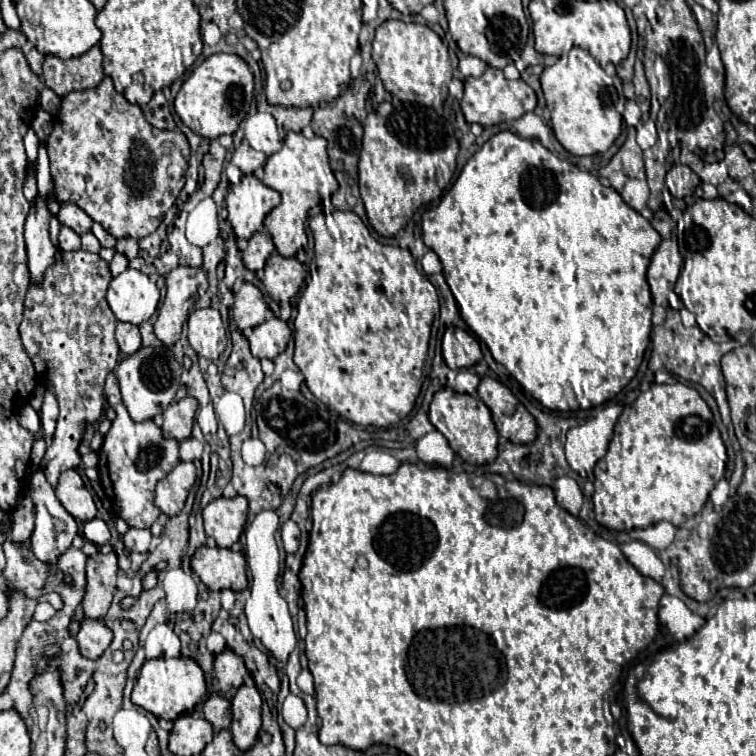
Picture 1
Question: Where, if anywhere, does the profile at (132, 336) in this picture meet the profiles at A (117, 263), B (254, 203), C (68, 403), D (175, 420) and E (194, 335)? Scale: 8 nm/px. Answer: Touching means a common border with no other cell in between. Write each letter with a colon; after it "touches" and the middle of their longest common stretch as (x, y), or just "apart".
A: apart
B: apart
C: touches (116, 340)
D: apart
E: apart

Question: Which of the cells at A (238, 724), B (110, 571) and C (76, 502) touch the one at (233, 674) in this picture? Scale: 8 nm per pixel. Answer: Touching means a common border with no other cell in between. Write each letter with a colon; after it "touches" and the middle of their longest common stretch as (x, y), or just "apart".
A: touches (236, 692)
B: apart
C: apart

